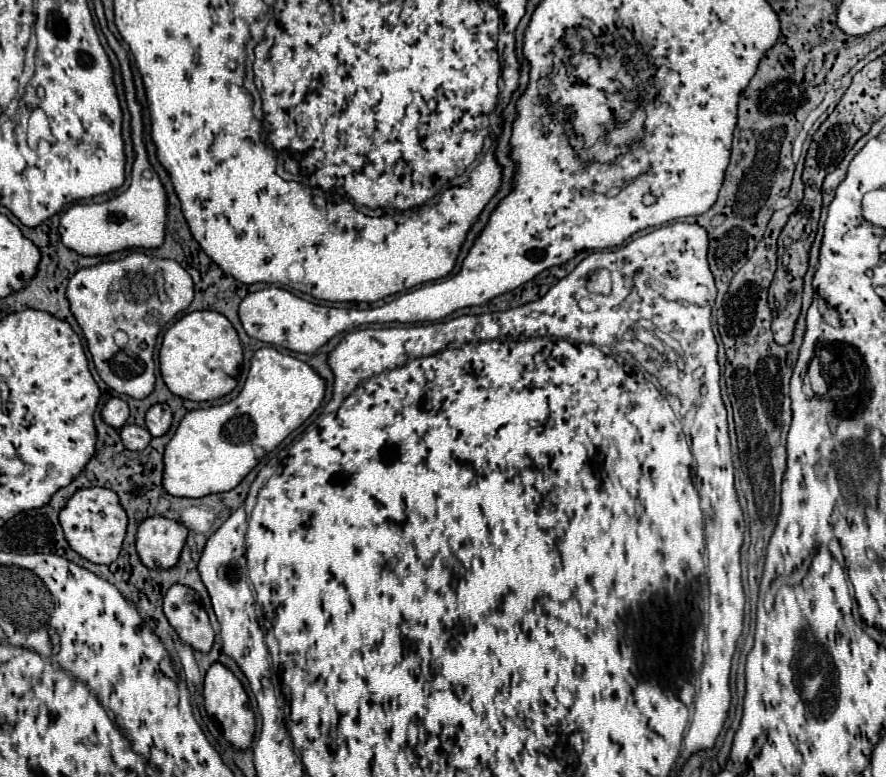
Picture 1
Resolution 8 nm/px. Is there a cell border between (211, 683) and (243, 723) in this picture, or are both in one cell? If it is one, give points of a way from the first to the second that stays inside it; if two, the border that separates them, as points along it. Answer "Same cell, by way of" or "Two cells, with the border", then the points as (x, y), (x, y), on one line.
Same cell, by way of (227, 699)

